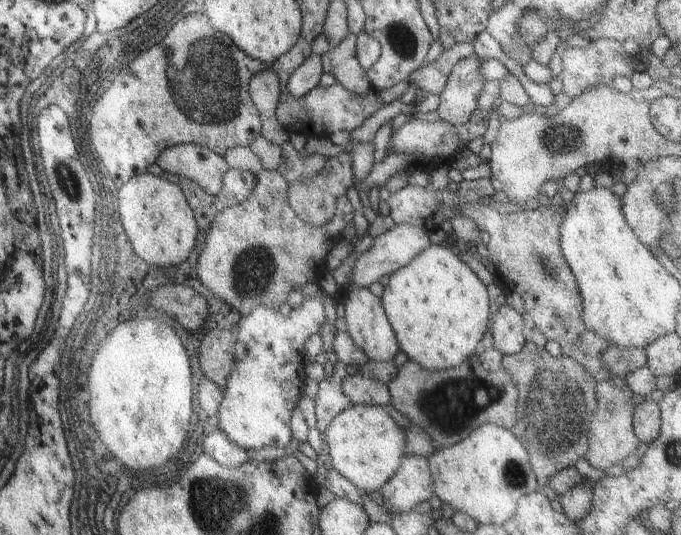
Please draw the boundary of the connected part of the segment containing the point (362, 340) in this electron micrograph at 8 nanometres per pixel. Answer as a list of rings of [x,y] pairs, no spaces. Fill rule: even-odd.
[[[351,287],[343,302],[345,309],[346,334],[352,339],[356,348],[359,348],[371,361],[387,361],[394,358],[398,350],[393,330],[385,317],[380,298],[376,298],[367,287]]]

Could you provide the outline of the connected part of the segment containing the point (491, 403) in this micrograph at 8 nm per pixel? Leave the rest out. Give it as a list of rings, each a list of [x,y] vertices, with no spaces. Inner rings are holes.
[[[474,353],[459,365],[447,369],[426,370],[416,363],[407,360],[394,374],[394,378],[386,383],[391,405],[401,415],[406,416],[412,425],[423,428],[429,434],[434,448],[441,449],[466,438],[475,428],[484,423],[511,429],[517,421],[517,390],[509,379],[509,374],[502,368],[487,371],[481,367]]]

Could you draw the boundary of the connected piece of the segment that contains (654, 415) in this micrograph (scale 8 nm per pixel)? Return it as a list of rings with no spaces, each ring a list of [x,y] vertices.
[[[645,398],[644,402],[634,406],[632,428],[638,442],[647,445],[657,437],[660,428],[660,411],[658,404]]]

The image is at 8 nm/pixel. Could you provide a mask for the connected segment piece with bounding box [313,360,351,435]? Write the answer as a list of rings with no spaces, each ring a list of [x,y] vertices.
[[[337,360],[333,366],[333,374],[318,383],[318,392],[313,402],[315,403],[315,428],[320,435],[327,429],[331,420],[351,404],[340,390],[341,380],[346,376],[345,367]]]

